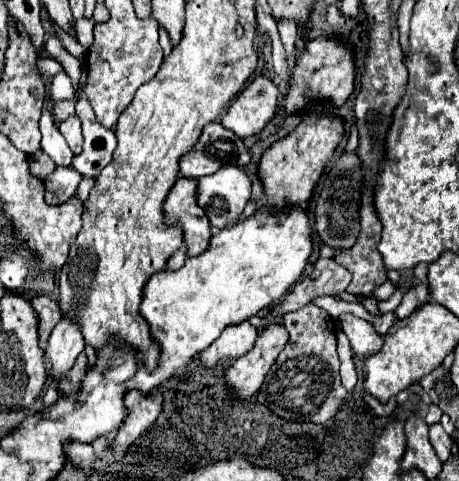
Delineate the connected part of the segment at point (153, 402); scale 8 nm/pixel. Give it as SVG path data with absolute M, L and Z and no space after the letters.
M132 390L126 394L124 402L128 406L128 418L124 420L124 426L120 426L116 432L116 442L114 442L116 458L122 458L130 448L130 444L154 424L162 408L162 396L158 390L154 390L148 396L140 396L140 392Z

